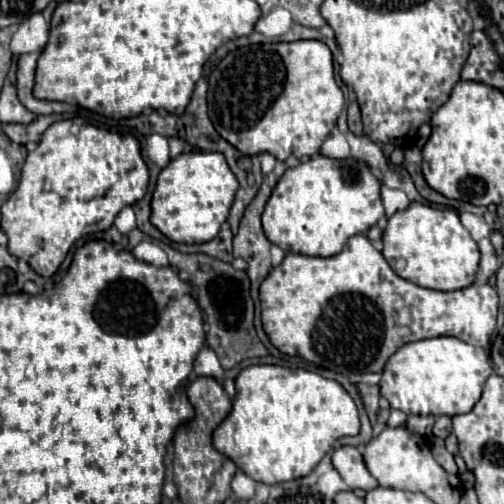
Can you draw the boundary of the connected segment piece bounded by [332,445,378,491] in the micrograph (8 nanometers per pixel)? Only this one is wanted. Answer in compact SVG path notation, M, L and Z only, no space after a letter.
M346 445L346 447L336 449L334 455L332 455L332 465L342 475L344 483L350 489L356 489L358 487L358 489L370 491L370 489L378 487L378 481L366 469L366 465L362 461L362 453L358 451L358 447Z

